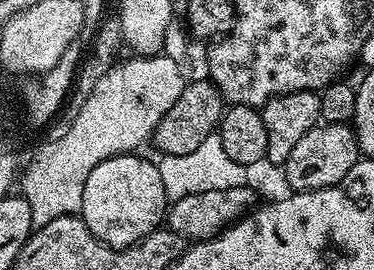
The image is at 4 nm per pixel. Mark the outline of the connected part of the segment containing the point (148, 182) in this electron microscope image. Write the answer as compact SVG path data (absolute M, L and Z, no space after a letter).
M121 155L98 163L98 167L90 171L90 179L86 179L82 191L82 207L79 216L83 217L86 227L90 227L90 231L98 240L115 249L136 245L146 235L161 228L170 204L166 195L166 187L162 187L162 175L158 175L155 160L147 161L144 157L136 156L140 155Z

